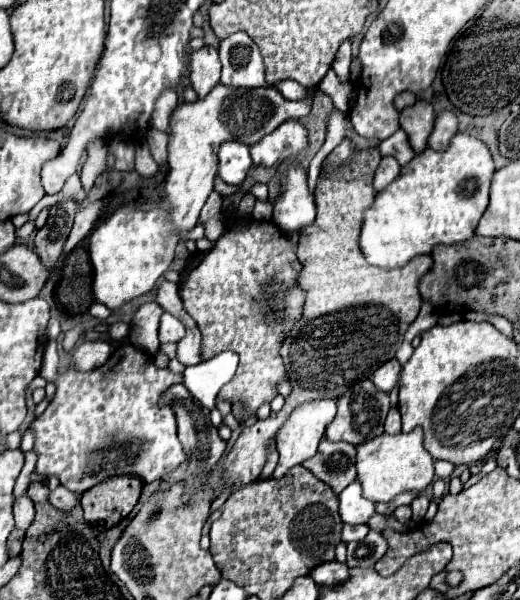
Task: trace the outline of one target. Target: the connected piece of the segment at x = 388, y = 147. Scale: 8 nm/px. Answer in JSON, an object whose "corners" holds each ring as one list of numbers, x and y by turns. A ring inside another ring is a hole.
{"corners":[[396,130,390,138,382,140,382,142,380,142,380,154,382,154,382,156,384,156,384,154,394,156,400,166,408,164,408,162,414,158,414,150,412,150,412,146,410,146,408,136,406,136,404,130]]}

